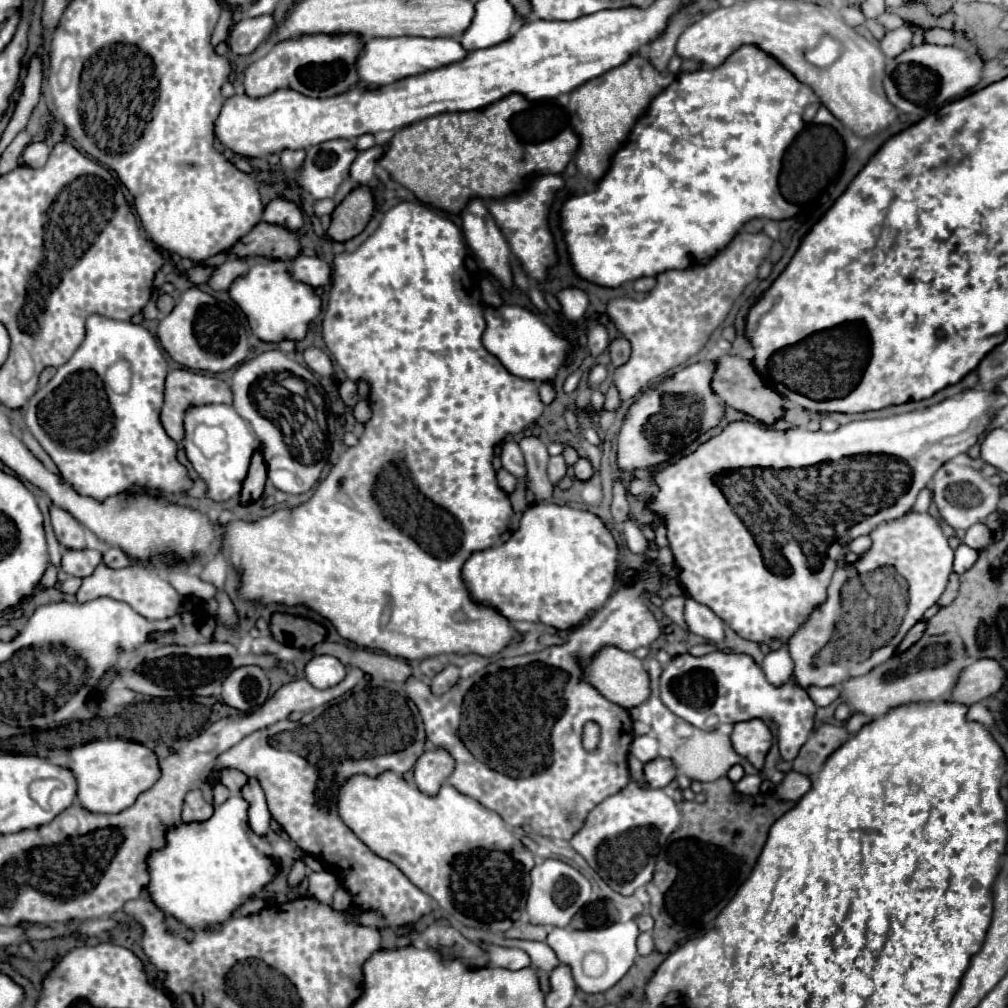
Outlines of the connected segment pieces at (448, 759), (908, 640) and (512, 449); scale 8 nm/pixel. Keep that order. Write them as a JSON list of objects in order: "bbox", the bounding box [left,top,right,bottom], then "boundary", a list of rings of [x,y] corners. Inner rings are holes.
[{"bbox":[415,748,455,794],"boundary":[[[435,748],[423,752],[423,756],[415,762],[415,784],[425,794],[435,794],[445,778],[453,772],[455,760],[445,748]]]},{"bbox":[899,620,927,652],"boundary":[[[921,620],[921,622],[917,622],[911,630],[909,630],[909,634],[903,638],[903,642],[901,642],[901,646],[899,646],[899,652],[901,650],[907,650],[909,646],[913,646],[921,636],[923,636],[923,632],[925,632],[925,628],[927,628],[927,622],[925,620]]]},{"bbox":[501,442,527,480],"boundary":[[[505,442],[501,448],[501,462],[507,472],[511,472],[515,478],[523,480],[527,478],[527,468],[523,460],[523,452],[517,442]]]}]

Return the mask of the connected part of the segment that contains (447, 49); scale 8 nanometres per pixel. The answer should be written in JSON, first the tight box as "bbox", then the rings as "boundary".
{"bbox":[355,36,465,84],"boundary":[[[399,36],[399,38],[373,38],[363,42],[363,52],[355,62],[355,72],[361,82],[367,84],[389,84],[397,78],[407,78],[413,74],[423,74],[437,66],[447,66],[465,58],[461,44],[451,38],[423,38],[423,36]]]}

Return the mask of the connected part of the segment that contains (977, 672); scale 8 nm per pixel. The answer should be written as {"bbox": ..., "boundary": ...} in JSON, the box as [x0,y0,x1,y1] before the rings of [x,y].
{"bbox":[951,658,1007,706],"boundary":[[[979,658],[965,668],[965,674],[961,674],[957,682],[957,694],[953,694],[951,700],[971,706],[1001,690],[1005,680],[1007,674],[997,660]]]}

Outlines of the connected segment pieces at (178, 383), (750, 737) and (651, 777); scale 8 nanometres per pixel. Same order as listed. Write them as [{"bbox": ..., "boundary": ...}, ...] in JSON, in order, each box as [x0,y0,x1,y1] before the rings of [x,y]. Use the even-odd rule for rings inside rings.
[{"bbox":[161,368,233,442],"boundary":[[[183,368],[173,370],[165,378],[165,402],[163,402],[163,410],[161,410],[161,424],[171,440],[181,442],[183,440],[183,416],[191,404],[231,404],[231,402],[233,402],[231,390],[223,380],[217,380],[213,376],[195,374],[191,370],[183,370]]]},{"bbox":[731,720,773,770],"boundary":[[[747,720],[737,722],[731,732],[731,744],[737,754],[747,758],[757,770],[763,768],[765,756],[771,748],[773,736],[765,722],[761,720]]]},{"bbox":[643,758,673,788],"boundary":[[[655,758],[643,766],[643,780],[649,788],[665,788],[673,780],[673,766],[669,760]]]}]

